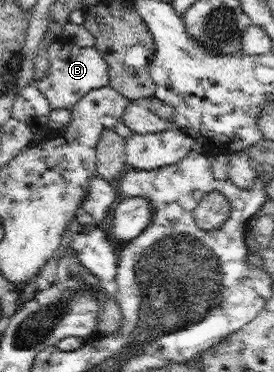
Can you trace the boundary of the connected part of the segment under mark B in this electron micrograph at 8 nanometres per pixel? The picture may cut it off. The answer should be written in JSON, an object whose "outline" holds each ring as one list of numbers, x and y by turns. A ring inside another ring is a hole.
{"outline":[[54,40,47,45,47,60,49,71,45,77,35,80,34,83,47,98,52,110,70,109,91,90,110,84,107,61,94,46,81,48,73,42,60,43,59,40]]}

